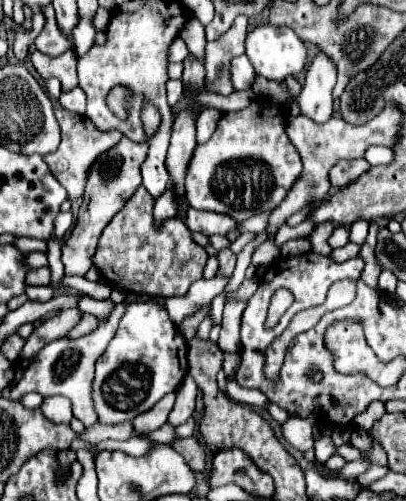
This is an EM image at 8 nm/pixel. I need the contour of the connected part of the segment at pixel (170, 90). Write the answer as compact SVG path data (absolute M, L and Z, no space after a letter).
M169 80L166 84L167 99L170 106L174 106L183 94L183 83L181 80Z

